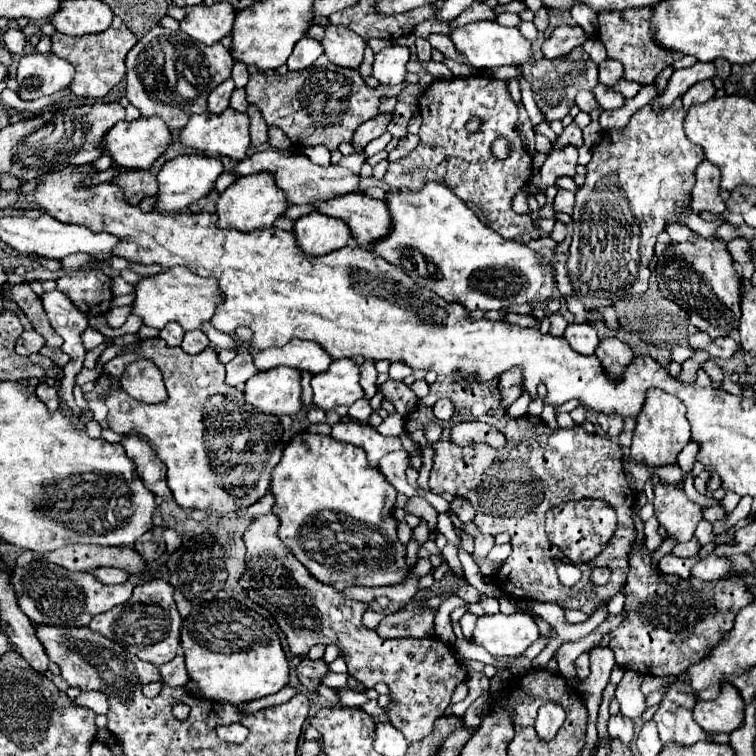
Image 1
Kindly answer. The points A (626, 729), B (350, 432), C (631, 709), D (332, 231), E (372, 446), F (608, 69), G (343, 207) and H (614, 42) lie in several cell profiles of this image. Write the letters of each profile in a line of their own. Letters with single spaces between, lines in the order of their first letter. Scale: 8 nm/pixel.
A
B E
C
D
F
G
H

